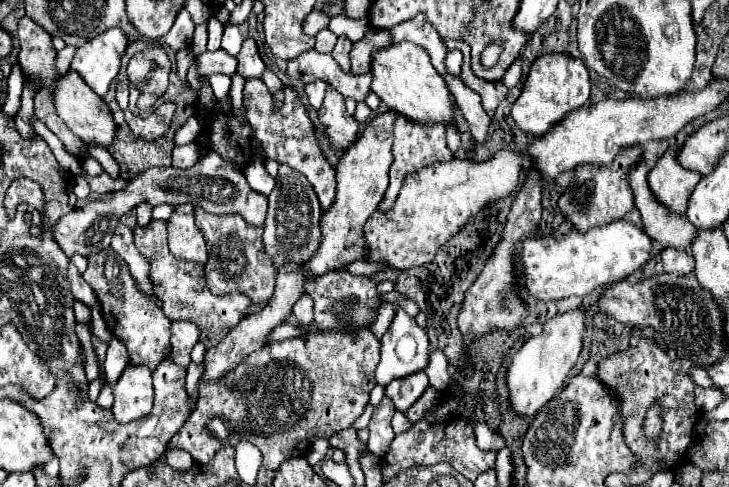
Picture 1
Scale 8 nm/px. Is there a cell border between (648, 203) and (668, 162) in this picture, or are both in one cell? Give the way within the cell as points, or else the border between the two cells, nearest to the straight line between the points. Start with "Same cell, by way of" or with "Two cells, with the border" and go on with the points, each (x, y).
Two cells, with the border (649, 172), (648, 184), (654, 191), (654, 194), (672, 210), (682, 214), (686, 213)

